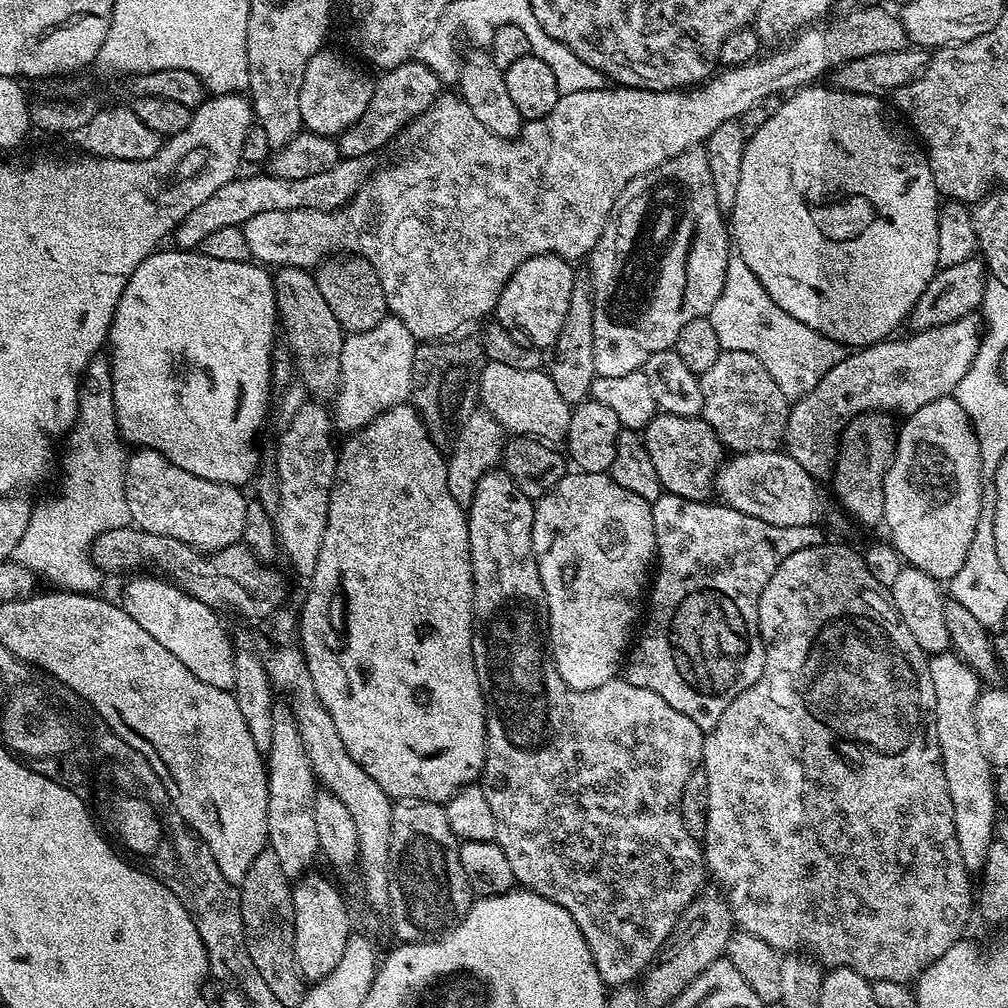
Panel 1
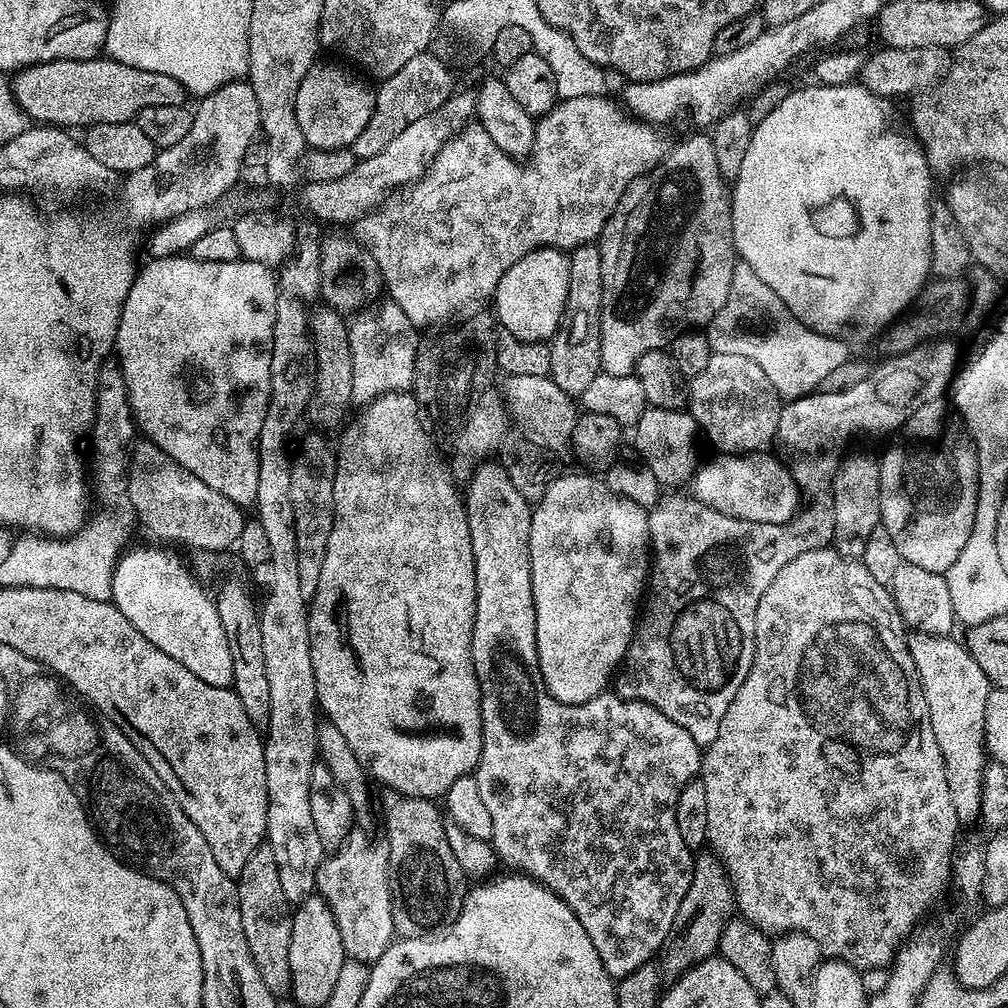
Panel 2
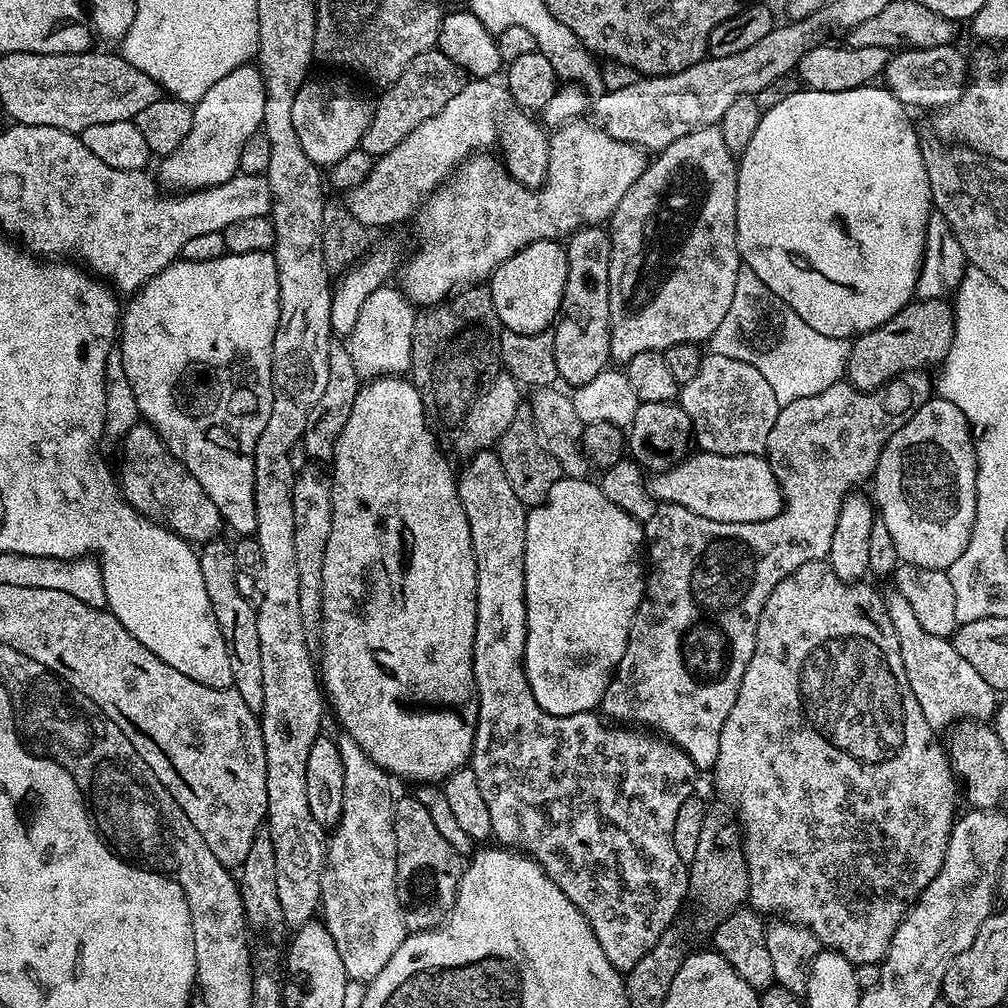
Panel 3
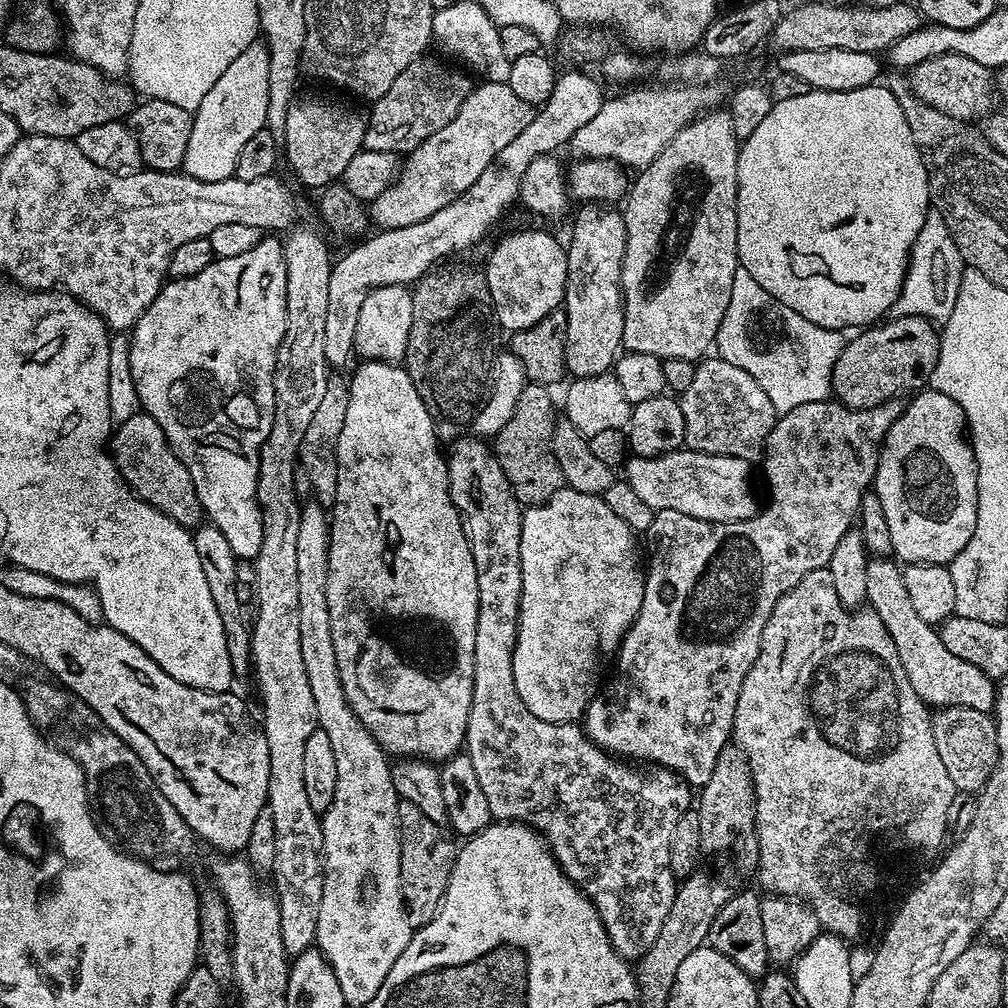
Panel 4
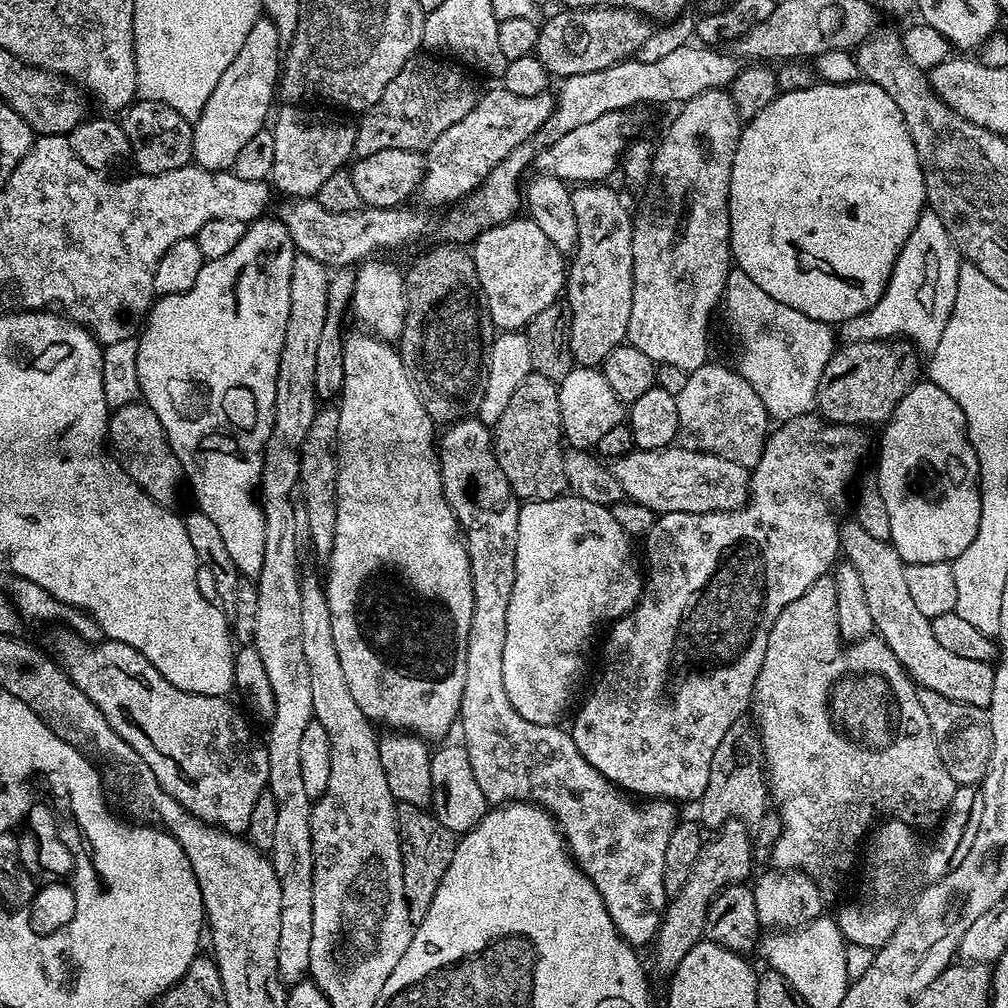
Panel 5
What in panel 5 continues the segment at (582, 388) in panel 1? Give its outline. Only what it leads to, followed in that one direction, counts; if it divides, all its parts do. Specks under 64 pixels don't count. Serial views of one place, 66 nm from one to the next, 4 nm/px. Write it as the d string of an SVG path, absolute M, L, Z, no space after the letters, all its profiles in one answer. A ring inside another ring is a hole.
M584 182L571 189L574 219L578 221L578 242L566 268L566 302L570 306L570 350L579 367L595 368L619 344L625 343L630 326L632 301L632 226L633 213L628 213L624 200L604 182Z

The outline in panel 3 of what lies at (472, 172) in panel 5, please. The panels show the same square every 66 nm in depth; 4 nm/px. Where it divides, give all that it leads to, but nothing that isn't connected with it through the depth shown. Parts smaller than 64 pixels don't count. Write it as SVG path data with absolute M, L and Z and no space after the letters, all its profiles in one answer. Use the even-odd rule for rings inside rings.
M488 78L469 79L437 116L415 128L394 150L379 157L371 174L347 193L346 211L370 230L411 221L424 201L473 153L491 149L488 147L497 143L500 107L504 100L506 104L506 92L501 85L499 88L492 83L496 82Z

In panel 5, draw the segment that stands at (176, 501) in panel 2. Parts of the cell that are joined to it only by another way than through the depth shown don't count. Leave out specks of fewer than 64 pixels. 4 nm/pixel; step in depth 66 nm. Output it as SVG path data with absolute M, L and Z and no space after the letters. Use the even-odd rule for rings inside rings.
M137 402L115 409L108 418L106 444L122 470L126 470L126 474L130 474L130 478L134 478L143 492L154 498L154 502L165 506L175 505L180 484L182 488L185 479L184 469L168 444L166 430L162 430L162 422L158 422L158 414L154 414L148 404Z

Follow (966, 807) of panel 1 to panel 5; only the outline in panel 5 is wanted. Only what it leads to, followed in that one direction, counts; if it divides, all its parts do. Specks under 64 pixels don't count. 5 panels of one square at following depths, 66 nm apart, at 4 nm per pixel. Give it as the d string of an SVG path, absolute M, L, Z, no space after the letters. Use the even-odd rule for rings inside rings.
M848 522L840 530L842 556L847 563L858 570L862 578L862 590L866 590L866 606L870 606L870 618L873 629L894 650L894 658L919 687L937 691L950 700L988 709L990 694L994 694L995 667L987 660L958 658L950 654L934 638L934 630L929 617L923 616L910 599L910 590L906 587L905 562L898 550L887 540L873 538L866 534L862 526Z

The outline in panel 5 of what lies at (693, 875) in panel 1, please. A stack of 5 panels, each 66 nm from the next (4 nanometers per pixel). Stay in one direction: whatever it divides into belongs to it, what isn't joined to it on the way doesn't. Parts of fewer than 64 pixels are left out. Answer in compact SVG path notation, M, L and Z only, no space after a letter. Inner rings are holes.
M467 418L457 420L455 424L447 425L443 429L444 437L438 440L438 463L440 465L440 477L444 487L444 496L452 508L456 521L460 523L461 532L466 534L468 545L468 557L470 558L470 574L472 575L472 589L474 590L474 614L470 622L470 634L468 635L468 645L466 646L466 686L462 694L460 703L460 714L458 717L458 728L464 731L462 743L465 750L470 754L470 767L474 769L474 779L478 781L478 787L482 789L482 794L486 794L489 805L499 806L513 802L523 802L526 804L539 804L544 811L552 815L560 835L564 837L565 845L576 865L584 871L586 878L594 882L598 894L602 894L606 910L618 930L618 934L627 944L633 948L643 949L643 944L651 945L656 939L656 932L660 929L660 918L664 914L670 899L670 894L664 885L664 871L666 870L666 846L670 843L670 834L675 830L678 817L676 817L677 805L670 800L649 799L647 802L634 802L631 804L629 797L620 788L611 784L582 754L578 754L578 746L574 746L574 738L571 731L560 729L556 724L535 724L526 722L514 706L510 706L510 698L506 698L506 690L502 686L502 646L506 646L506 618L507 611L510 610L510 594L514 594L514 578L516 577L516 547L518 546L518 514L520 513L521 501L512 493L510 482L506 482L506 474L502 474L502 466L498 466L498 458L492 449L492 432L489 425L484 424L478 418Z

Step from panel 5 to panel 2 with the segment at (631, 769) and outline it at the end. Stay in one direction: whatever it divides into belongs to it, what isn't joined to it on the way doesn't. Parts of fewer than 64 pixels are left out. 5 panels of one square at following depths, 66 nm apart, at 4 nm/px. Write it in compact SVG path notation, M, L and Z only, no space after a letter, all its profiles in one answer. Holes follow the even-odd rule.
M941 338L920 344L908 352L889 355L884 358L888 360L881 364L843 364L810 394L787 401L781 407L775 443L778 448L780 444L784 451L782 456L785 461L796 460L796 484L807 500L792 520L781 524L746 522L742 518L730 518L698 502L691 494L661 495L660 501L648 512L650 587L632 645L628 647L628 655L614 676L617 696L623 700L641 700L662 710L662 714L666 714L670 722L678 722L678 726L682 726L682 730L686 730L696 744L707 746L718 738L722 718L730 702L734 702L734 694L738 694L742 682L746 682L746 674L750 674L752 669L756 649L754 622L762 594L766 594L770 582L774 582L778 570L782 570L786 562L794 562L798 554L826 548L833 543L832 483L849 451L848 439L851 436L899 433L914 410L926 406L931 400L941 399L949 391L962 360L954 341L952 338Z

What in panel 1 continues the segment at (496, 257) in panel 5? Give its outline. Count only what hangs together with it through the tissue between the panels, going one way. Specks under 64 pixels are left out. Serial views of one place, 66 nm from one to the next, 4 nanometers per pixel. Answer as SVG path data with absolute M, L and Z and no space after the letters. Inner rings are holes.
M552 252L522 262L506 282L496 303L495 315L512 316L513 322L528 335L529 345L541 350L551 349L562 330L566 310L570 310L570 294L578 278L577 273L572 273L572 268L569 261Z

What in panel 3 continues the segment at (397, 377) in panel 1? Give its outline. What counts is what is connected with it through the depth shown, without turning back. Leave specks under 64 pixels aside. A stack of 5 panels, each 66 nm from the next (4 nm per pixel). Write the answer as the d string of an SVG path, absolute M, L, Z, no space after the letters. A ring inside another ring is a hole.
M385 286L374 290L362 302L358 322L346 337L346 347L350 358L354 358L354 370L361 378L378 376L398 376L412 367L412 335L418 312L396 286Z

